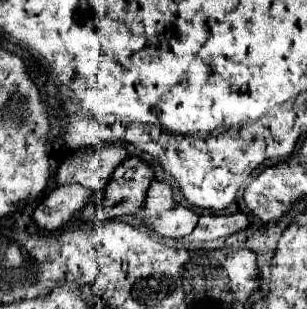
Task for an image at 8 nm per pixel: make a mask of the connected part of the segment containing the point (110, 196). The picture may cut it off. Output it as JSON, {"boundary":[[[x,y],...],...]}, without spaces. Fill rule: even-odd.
{"boundary":[[[131,156],[113,172],[111,182],[107,184],[101,198],[95,200],[95,206],[101,206],[107,218],[139,214],[153,178],[153,168],[139,156]]]}

